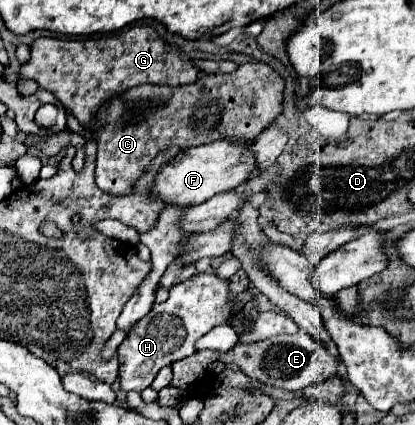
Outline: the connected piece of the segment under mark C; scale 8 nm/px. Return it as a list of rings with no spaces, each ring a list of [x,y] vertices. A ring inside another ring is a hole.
[[[250,61],[228,75],[204,75],[192,85],[140,85],[114,99],[98,113],[98,123],[90,127],[98,143],[96,185],[114,195],[130,195],[134,183],[146,173],[150,161],[172,145],[180,149],[212,143],[222,135],[252,141],[282,113],[284,79],[268,65]]]

